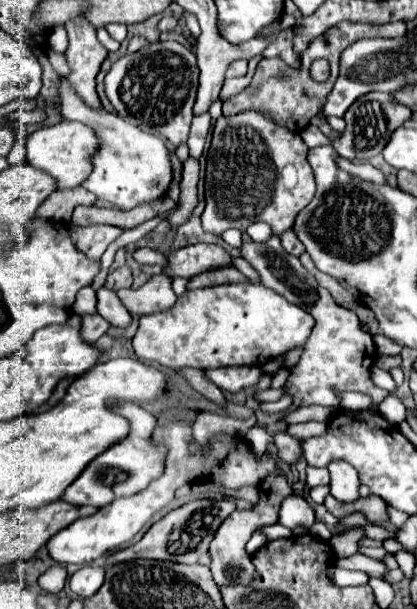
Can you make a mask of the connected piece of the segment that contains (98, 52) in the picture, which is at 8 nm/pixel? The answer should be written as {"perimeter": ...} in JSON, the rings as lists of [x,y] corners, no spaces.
{"perimeter":[[[85,17],[67,21],[65,29],[69,35],[69,49],[65,51],[65,55],[71,67],[67,79],[89,107],[99,109],[101,101],[95,91],[95,77],[107,57],[107,49],[99,43],[97,29]]]}

